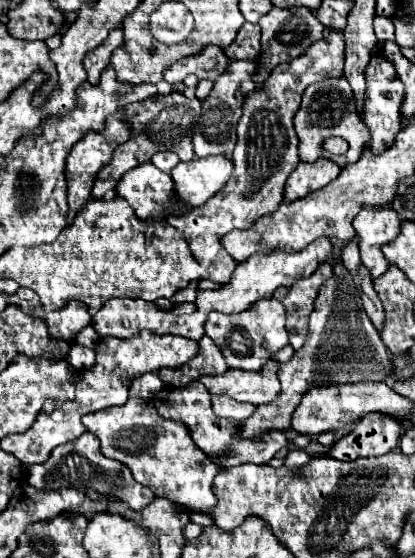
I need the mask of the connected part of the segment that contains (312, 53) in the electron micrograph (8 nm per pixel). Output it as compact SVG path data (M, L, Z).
M330 30L320 42L314 42L306 54L294 58L292 62L278 64L276 70L268 76L260 90L254 90L246 96L242 106L242 118L238 122L238 140L232 152L234 174L228 184L212 196L204 206L192 210L186 216L172 216L168 224L186 230L188 244L194 258L204 266L202 278L214 282L230 282L236 262L220 246L220 238L234 228L250 228L254 220L270 214L278 208L284 198L284 182L290 172L300 164L298 156L298 138L294 132L292 118L300 108L302 92L306 86L320 82L326 76L340 76L344 68L344 36L342 32Z

